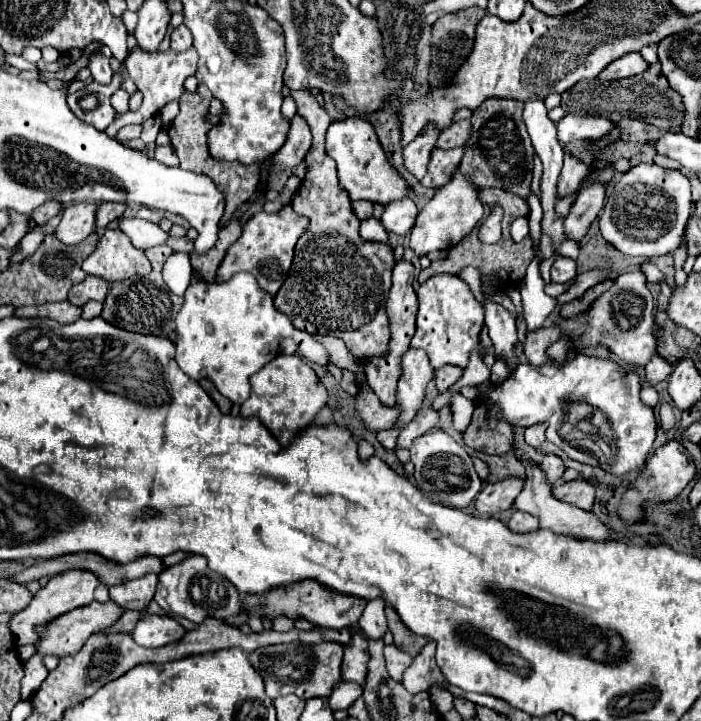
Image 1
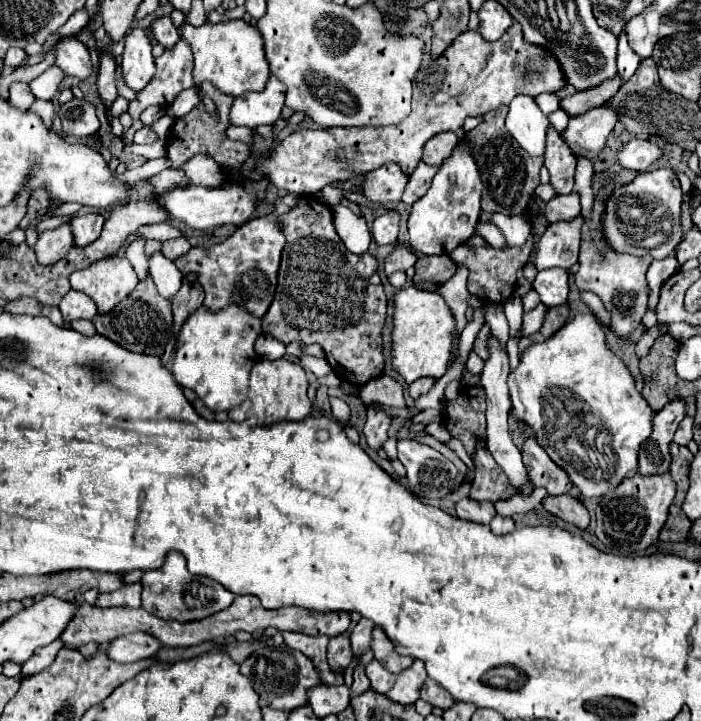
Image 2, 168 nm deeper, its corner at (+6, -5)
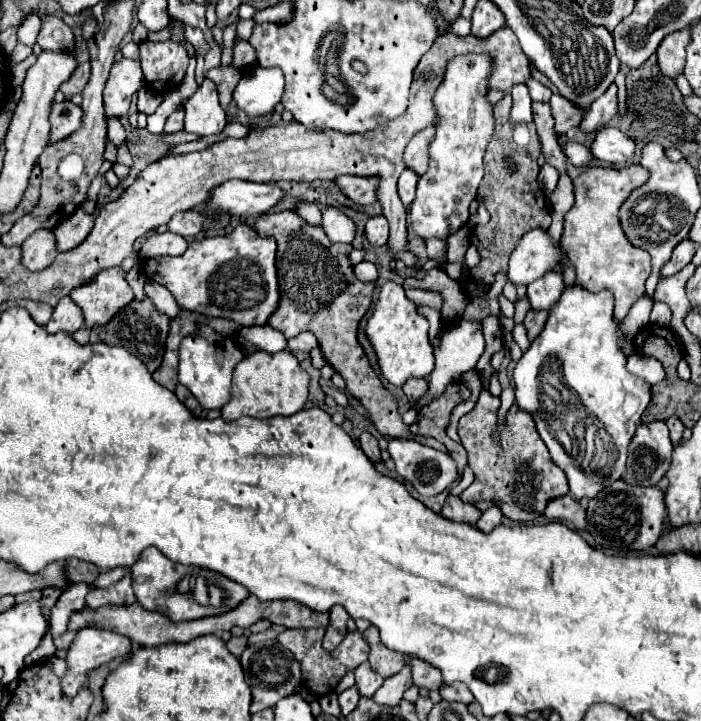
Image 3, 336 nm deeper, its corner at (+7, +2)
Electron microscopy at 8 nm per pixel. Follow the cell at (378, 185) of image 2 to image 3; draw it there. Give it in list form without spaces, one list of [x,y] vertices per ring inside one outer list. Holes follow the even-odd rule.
[[[338,176],[334,178],[336,186],[344,196],[348,196],[354,204],[368,206],[376,202],[376,178],[362,178],[362,176]]]

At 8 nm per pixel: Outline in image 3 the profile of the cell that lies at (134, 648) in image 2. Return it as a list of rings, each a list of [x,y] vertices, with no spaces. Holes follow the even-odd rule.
[[[94,624],[84,626],[82,630],[76,632],[76,638],[72,640],[68,654],[66,654],[66,674],[60,678],[62,680],[62,692],[66,698],[74,698],[80,688],[88,686],[88,672],[114,660],[114,658],[124,658],[128,652],[132,652],[132,642],[126,636],[120,636],[116,632],[110,632],[110,628],[98,628]]]

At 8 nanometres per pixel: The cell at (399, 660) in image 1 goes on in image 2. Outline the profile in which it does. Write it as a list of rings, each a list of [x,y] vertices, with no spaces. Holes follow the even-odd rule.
[[[375,659],[365,667],[365,671],[367,671],[367,677],[369,677],[369,681],[371,681],[371,687],[373,687],[377,693],[387,693],[387,691],[395,685],[397,675],[391,673],[391,671],[387,671],[387,669],[385,669],[379,661],[375,661]]]

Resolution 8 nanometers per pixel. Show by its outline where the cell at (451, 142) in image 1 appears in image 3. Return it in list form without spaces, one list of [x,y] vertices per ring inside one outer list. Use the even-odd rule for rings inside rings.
[[[428,126],[422,132],[416,132],[404,150],[406,168],[416,172],[418,176],[424,174],[428,168],[428,144],[432,142],[432,136],[434,136],[434,126]]]

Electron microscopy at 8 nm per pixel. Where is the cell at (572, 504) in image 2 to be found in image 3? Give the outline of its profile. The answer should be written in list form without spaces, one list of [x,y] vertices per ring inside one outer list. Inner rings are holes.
[[[560,496],[558,500],[550,500],[544,510],[544,516],[548,520],[570,522],[576,530],[586,528],[586,510],[580,506],[580,502],[572,500],[572,496]]]

